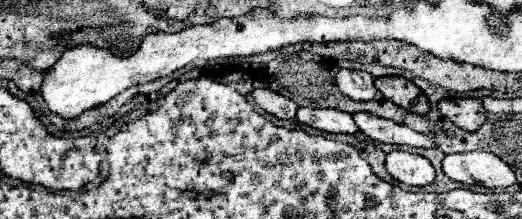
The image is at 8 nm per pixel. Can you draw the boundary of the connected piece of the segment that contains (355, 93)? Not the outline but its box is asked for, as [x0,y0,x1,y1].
[335,68,377,100]

